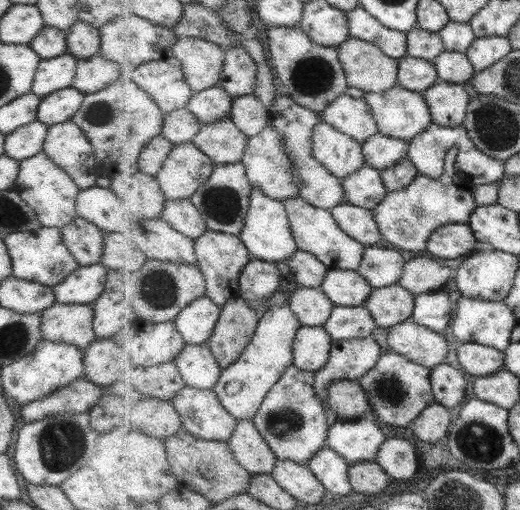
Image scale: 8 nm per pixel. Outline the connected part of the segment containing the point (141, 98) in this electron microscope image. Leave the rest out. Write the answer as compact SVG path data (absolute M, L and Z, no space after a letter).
M119 79L106 88L98 90L98 92L84 94L78 110L71 116L69 121L80 128L80 131L84 133L84 137L91 145L96 160L95 172L104 182L115 174L136 174L141 172L139 168L140 154L153 139L162 135L165 115L166 113L159 107L159 104L156 104L156 101L148 92L140 88L139 84L132 80L124 81Z

